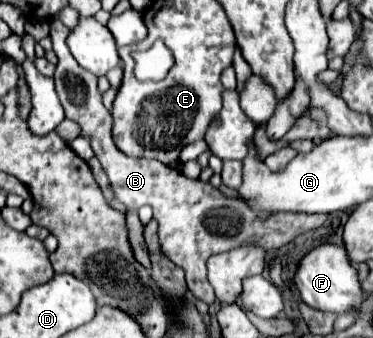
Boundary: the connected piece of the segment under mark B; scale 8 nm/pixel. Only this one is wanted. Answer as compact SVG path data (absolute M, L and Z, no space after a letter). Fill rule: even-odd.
M54 19L50 23L50 37L54 43L54 53L58 57L58 65L54 71L56 91L60 97L60 103L66 111L66 117L76 121L80 127L80 137L90 139L90 147L98 161L102 163L112 191L120 203L124 203L128 209L138 209L142 205L150 205L154 209L154 219L158 221L158 235L162 243L164 255L178 267L186 271L186 283L188 289L208 305L214 303L214 289L206 279L206 261L210 255L224 253L242 245L258 245L266 251L280 249L286 243L290 243L294 237L306 231L314 231L328 215L310 215L310 213L276 213L270 215L266 221L258 219L248 205L244 205L240 199L228 199L224 197L216 187L210 183L204 183L200 179L188 179L178 169L172 169L160 161L154 159L138 159L128 157L120 153L112 141L112 115L102 105L102 97L98 91L96 77L82 69L76 59L70 55L66 47L66 37L70 29Z

